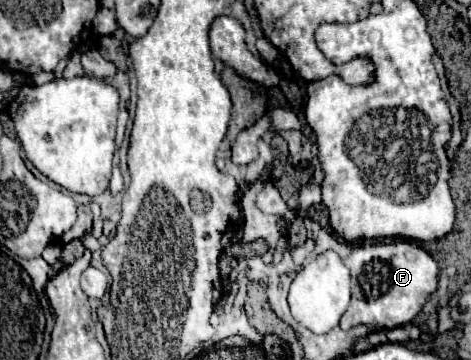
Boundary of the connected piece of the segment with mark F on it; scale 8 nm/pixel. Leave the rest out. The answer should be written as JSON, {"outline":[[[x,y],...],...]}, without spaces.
{"outline":[[[399,240],[395,244],[355,246],[343,260],[353,276],[351,306],[341,318],[341,328],[369,324],[375,328],[397,328],[409,324],[423,308],[427,298],[437,290],[439,266],[415,242]]]}

